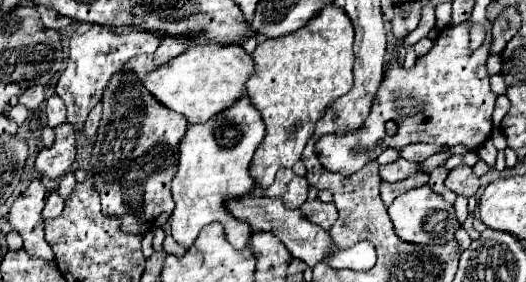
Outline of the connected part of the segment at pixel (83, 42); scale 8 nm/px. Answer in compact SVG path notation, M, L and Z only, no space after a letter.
M79 23L69 39L69 61L65 71L57 81L57 95L67 107L67 121L71 125L83 125L89 111L101 101L103 89L113 73L117 73L125 61L141 53L155 53L159 39L153 33L131 31L123 35L113 35L109 27L97 23Z

